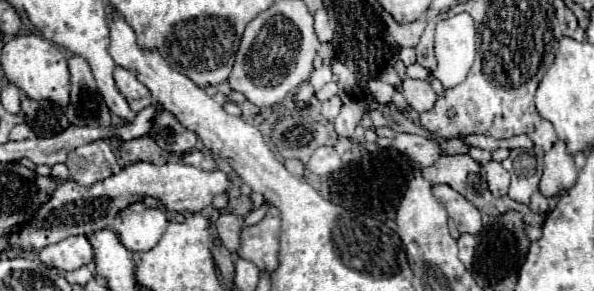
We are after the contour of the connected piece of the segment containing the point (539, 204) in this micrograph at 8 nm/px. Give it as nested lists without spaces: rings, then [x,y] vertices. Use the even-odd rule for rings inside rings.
[[[536,191],[534,195],[532,195],[532,201],[530,201],[530,209],[532,209],[532,213],[540,213],[540,215],[546,215],[548,213],[548,199],[540,193],[540,191]]]

